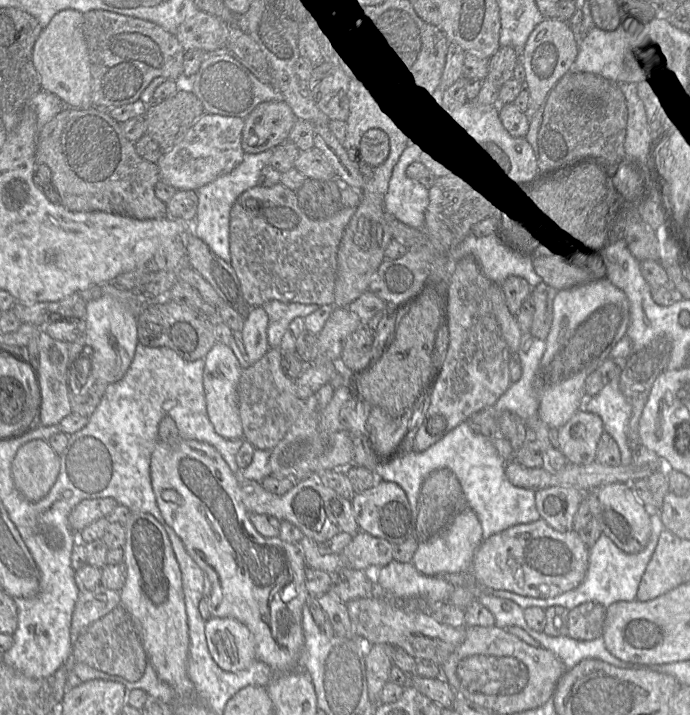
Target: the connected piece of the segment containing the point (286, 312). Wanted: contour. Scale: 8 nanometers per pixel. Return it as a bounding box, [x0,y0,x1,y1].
[262,300,319,348]

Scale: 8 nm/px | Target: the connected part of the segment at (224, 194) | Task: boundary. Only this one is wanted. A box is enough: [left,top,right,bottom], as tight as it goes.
[188,149,273,264]

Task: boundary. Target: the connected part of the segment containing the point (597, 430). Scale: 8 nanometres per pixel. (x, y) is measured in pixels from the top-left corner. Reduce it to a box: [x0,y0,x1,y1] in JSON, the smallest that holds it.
[557,410,603,465]

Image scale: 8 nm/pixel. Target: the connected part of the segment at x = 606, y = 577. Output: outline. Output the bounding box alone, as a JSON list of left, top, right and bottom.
[477,509,665,610]

